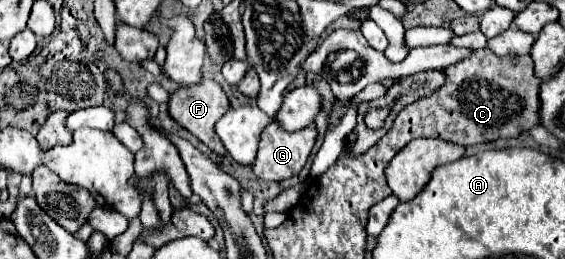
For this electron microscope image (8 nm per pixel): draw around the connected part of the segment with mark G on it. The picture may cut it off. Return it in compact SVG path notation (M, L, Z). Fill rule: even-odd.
M273 121L261 135L253 173L263 181L283 181L297 175L315 145L315 137L315 125L287 133Z

